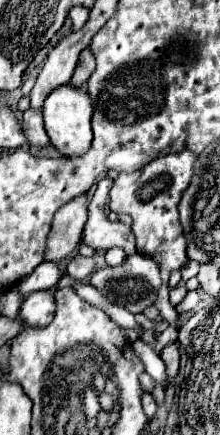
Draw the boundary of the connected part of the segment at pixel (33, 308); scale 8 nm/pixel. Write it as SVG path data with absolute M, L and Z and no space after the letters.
M40 290L24 298L20 306L20 322L24 322L24 328L34 328L34 326L48 326L54 318L56 312L56 302L50 290Z

